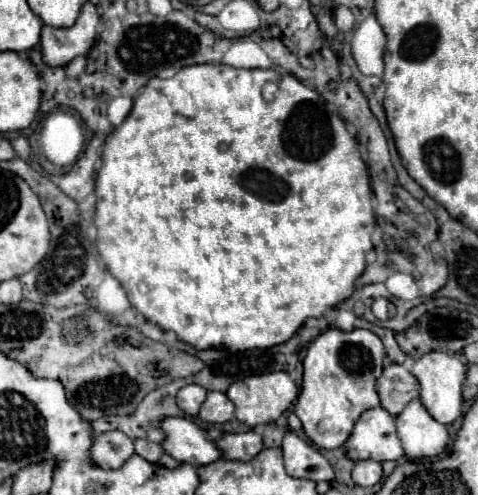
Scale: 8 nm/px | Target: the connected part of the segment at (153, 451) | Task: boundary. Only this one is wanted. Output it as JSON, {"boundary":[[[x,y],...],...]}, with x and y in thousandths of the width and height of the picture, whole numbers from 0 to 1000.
{"boundary":[[[282,885],[278,897],[282,897],[282,917],[291,917],[295,925],[303,925],[303,929],[316,933],[316,937],[328,937],[328,933],[333,933],[333,925],[337,925],[337,917],[341,917],[337,897],[312,893],[308,885]]]}

